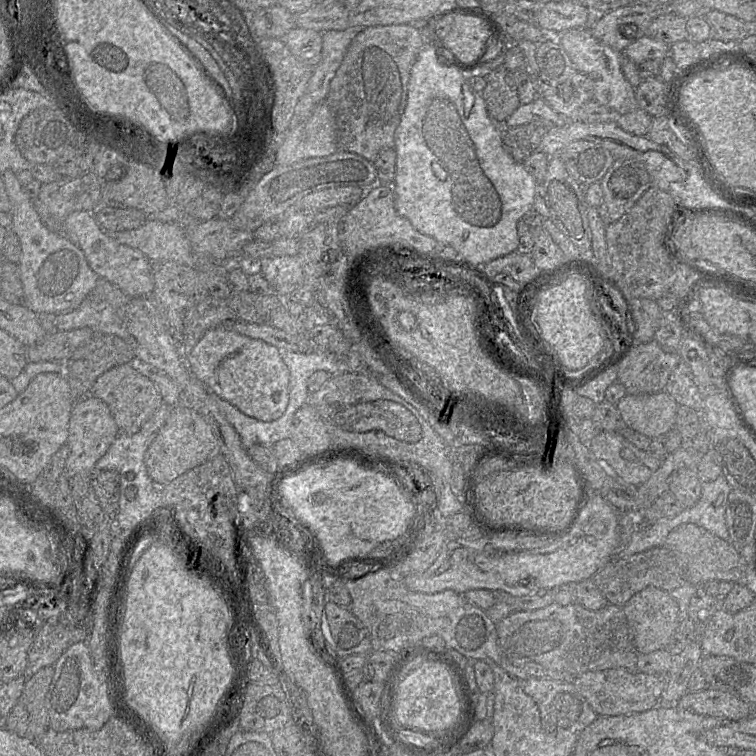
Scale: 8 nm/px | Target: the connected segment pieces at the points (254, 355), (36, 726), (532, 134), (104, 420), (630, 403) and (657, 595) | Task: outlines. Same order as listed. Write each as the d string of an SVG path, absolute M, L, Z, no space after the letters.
M220 325L208 330L185 356L190 373L213 394L259 421L279 419L289 403L290 372L281 351L262 340Z
M46 666L25 682L23 692L6 719L6 729L31 741L39 740L49 729L46 694L54 676L54 666Z
M532 123L506 128L503 147L516 162L522 163L531 153L537 151L547 131L543 125Z
M86 396L78 400L72 409L68 427L66 445L69 448L69 456L63 476L70 479L77 473L90 473L118 435L118 426L105 402L94 396Z
M664 390L655 394L627 394L616 407L627 427L657 438L675 427L679 405Z
M649 586L635 594L623 610L626 615L632 642L639 654L665 649L674 632L679 628L679 606L667 591Z

